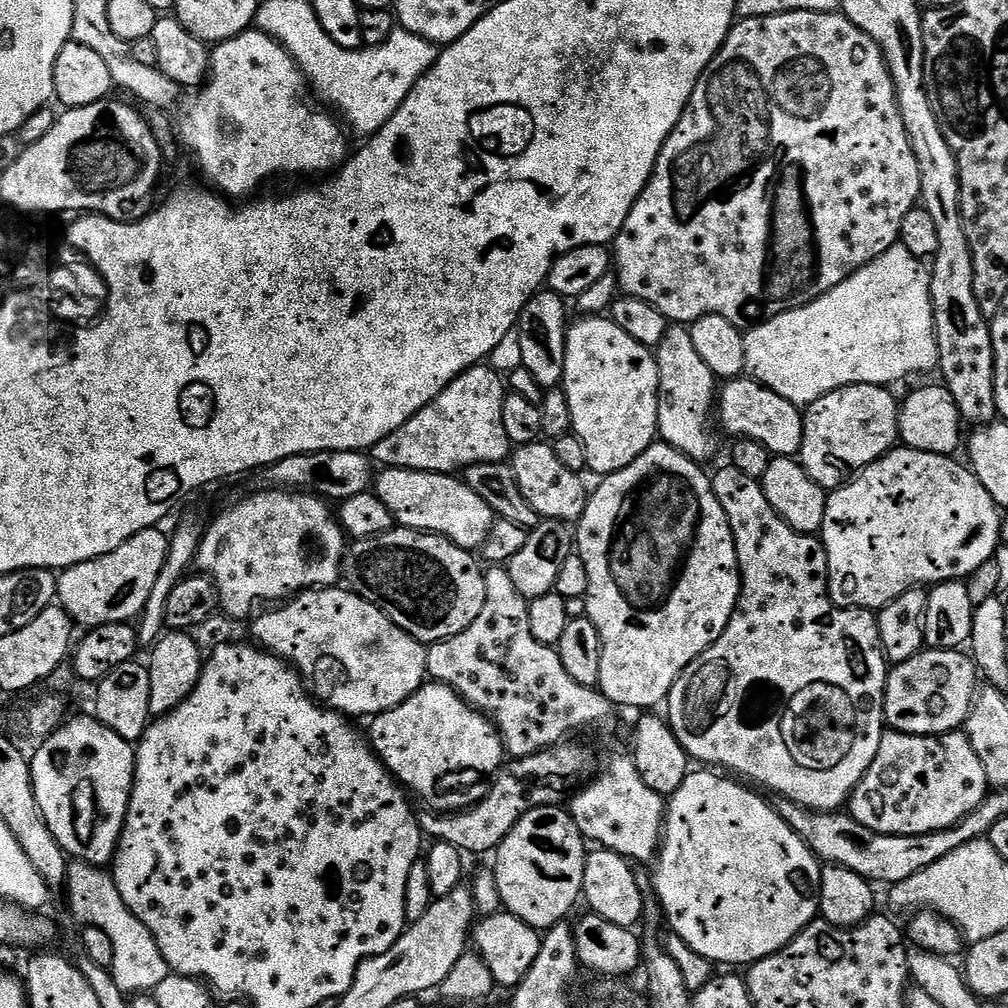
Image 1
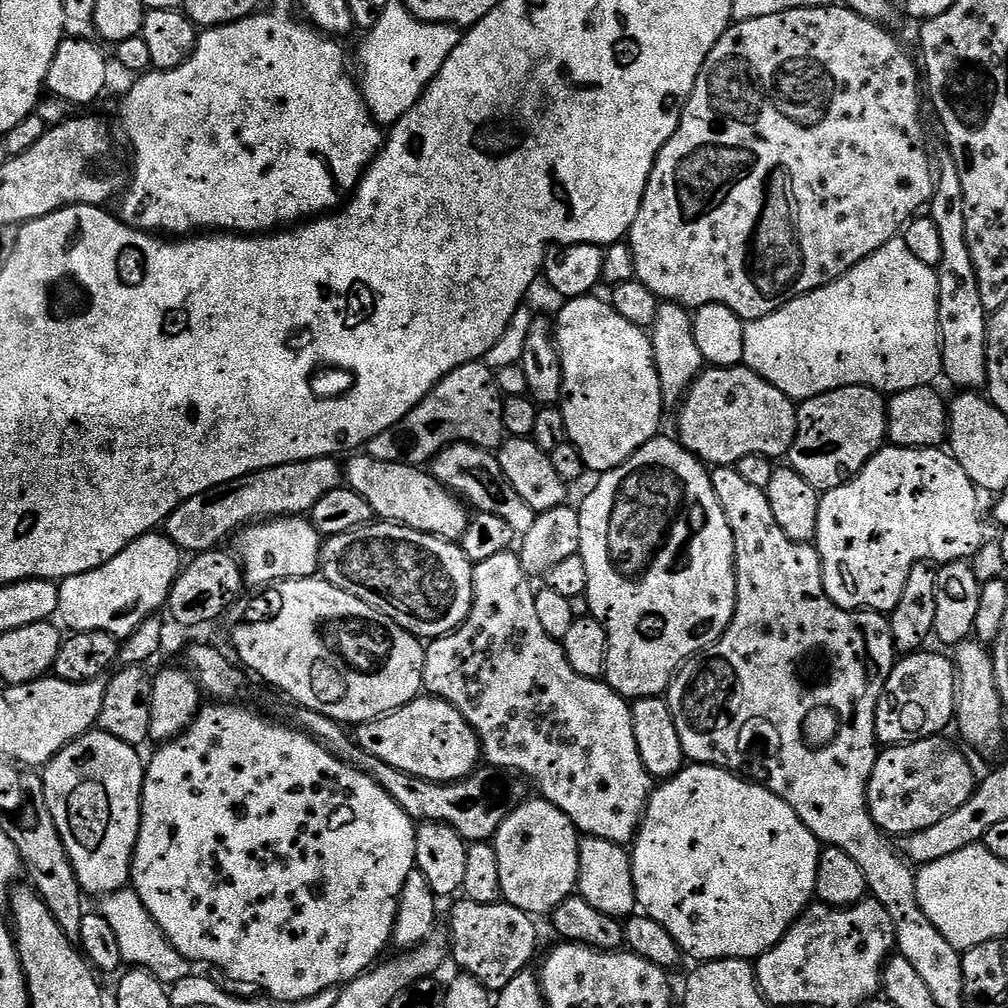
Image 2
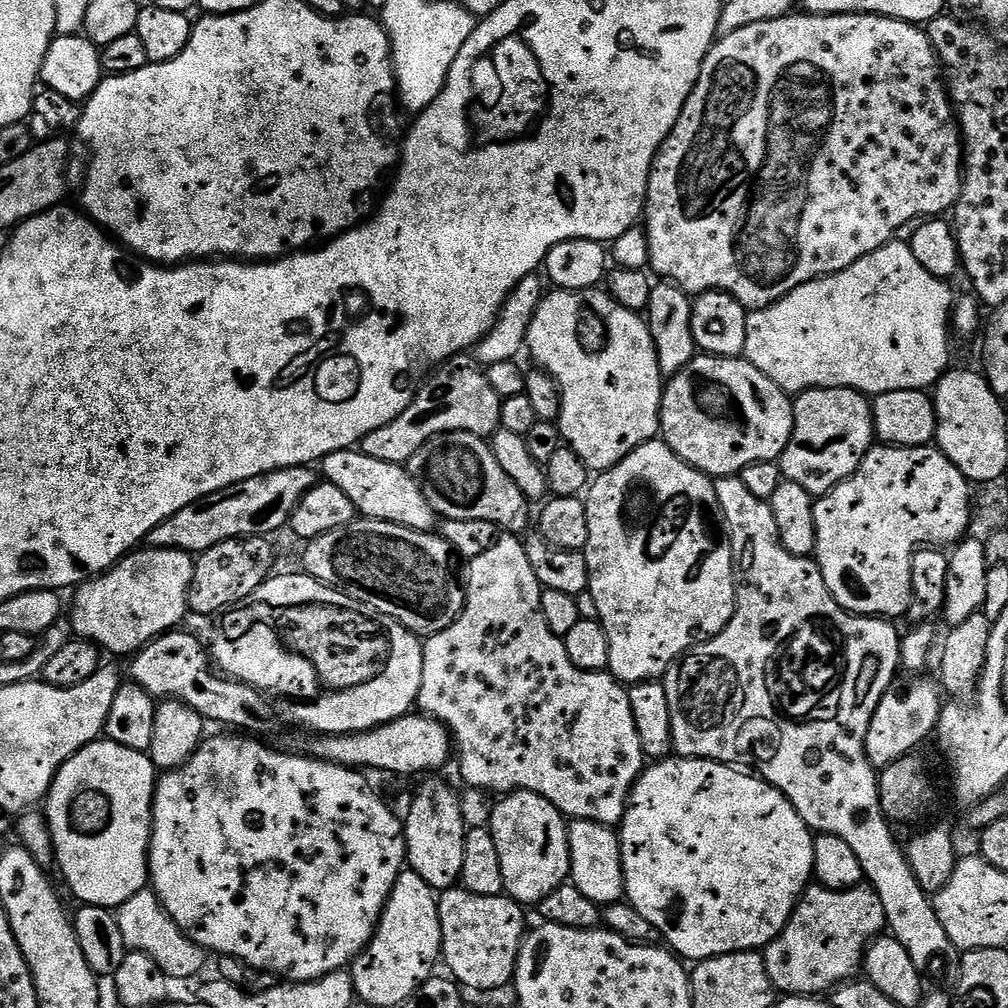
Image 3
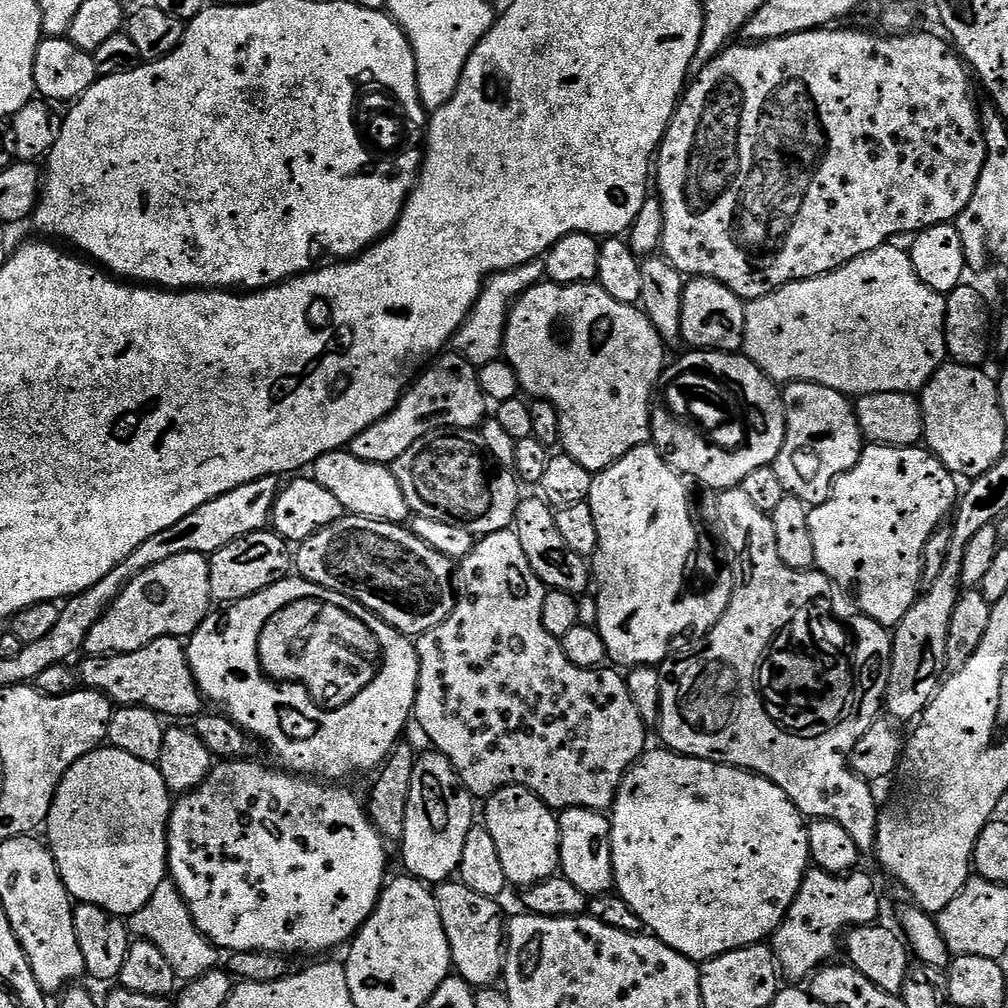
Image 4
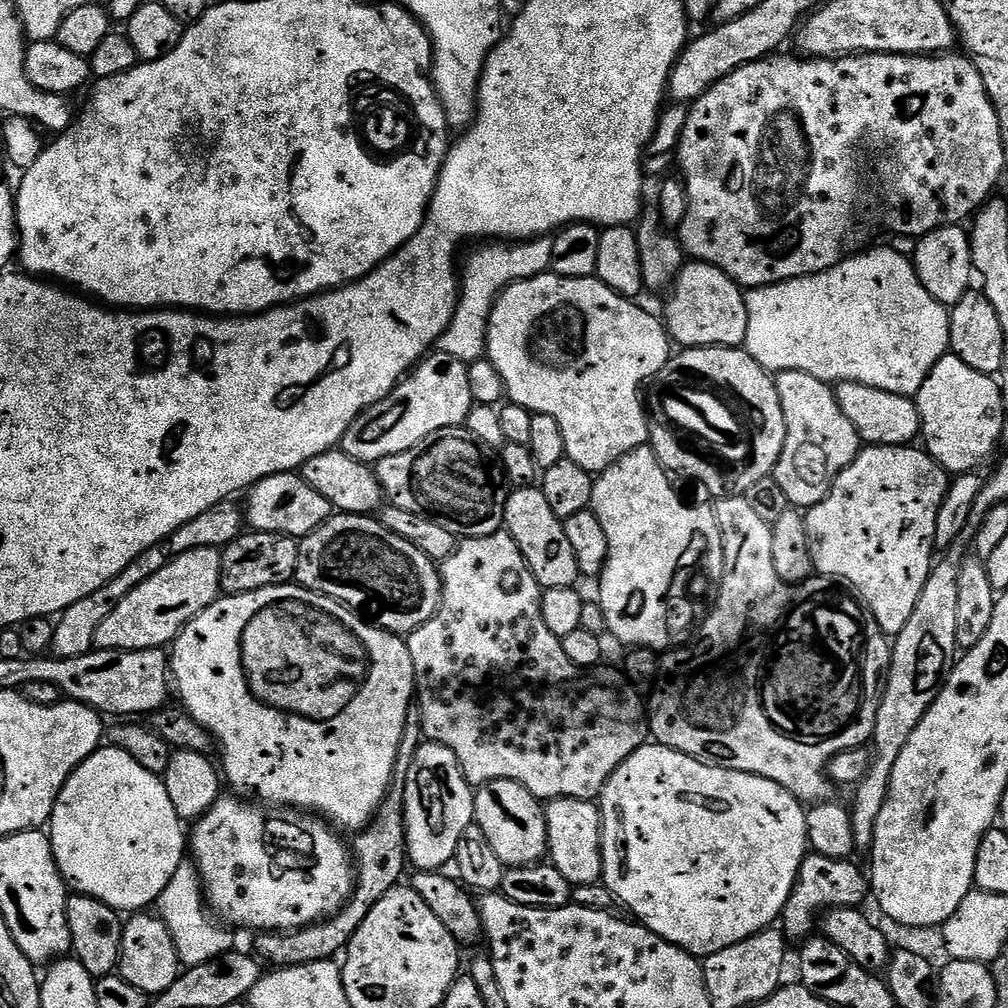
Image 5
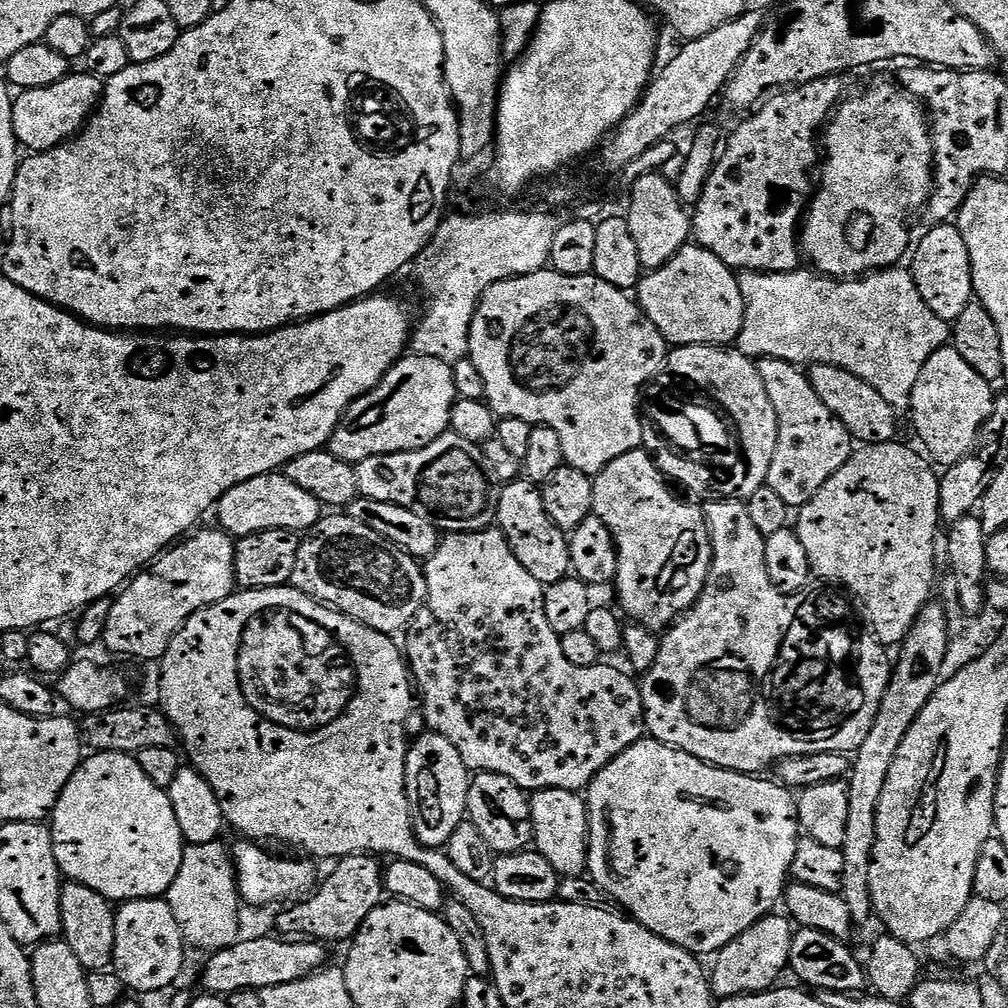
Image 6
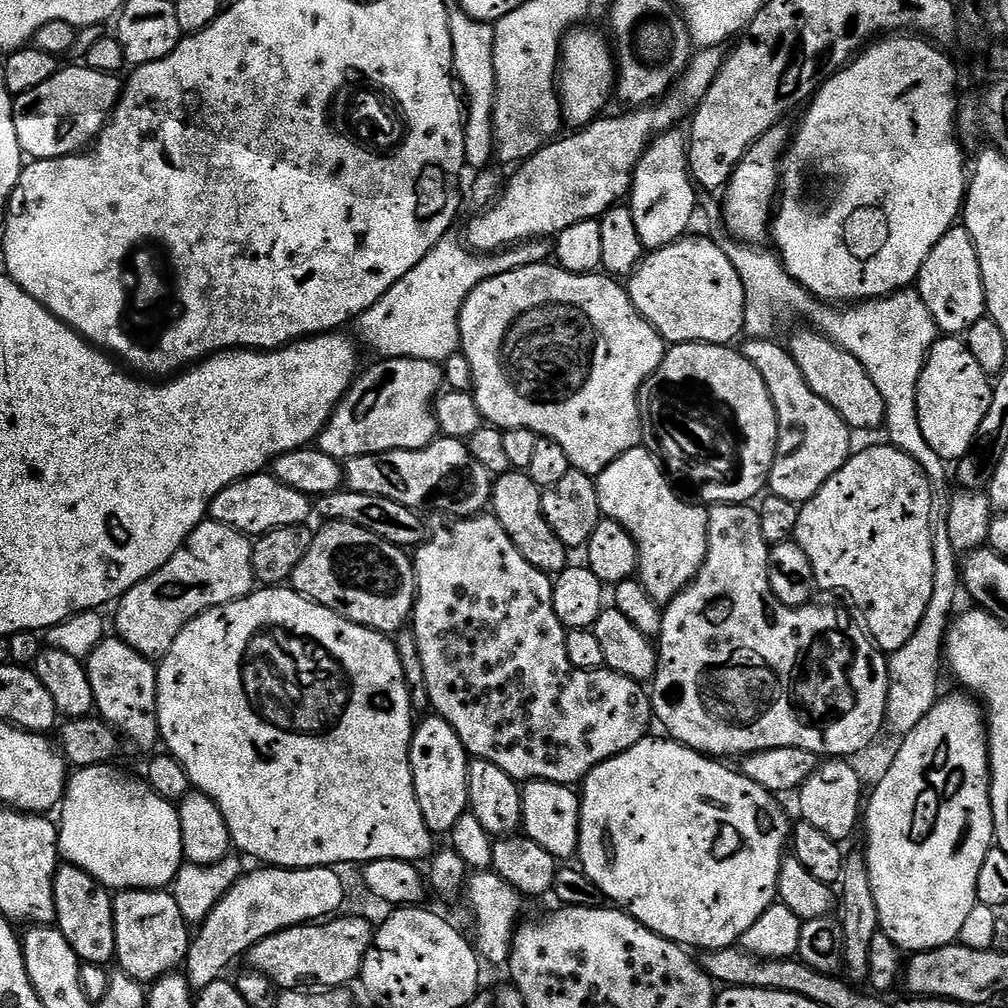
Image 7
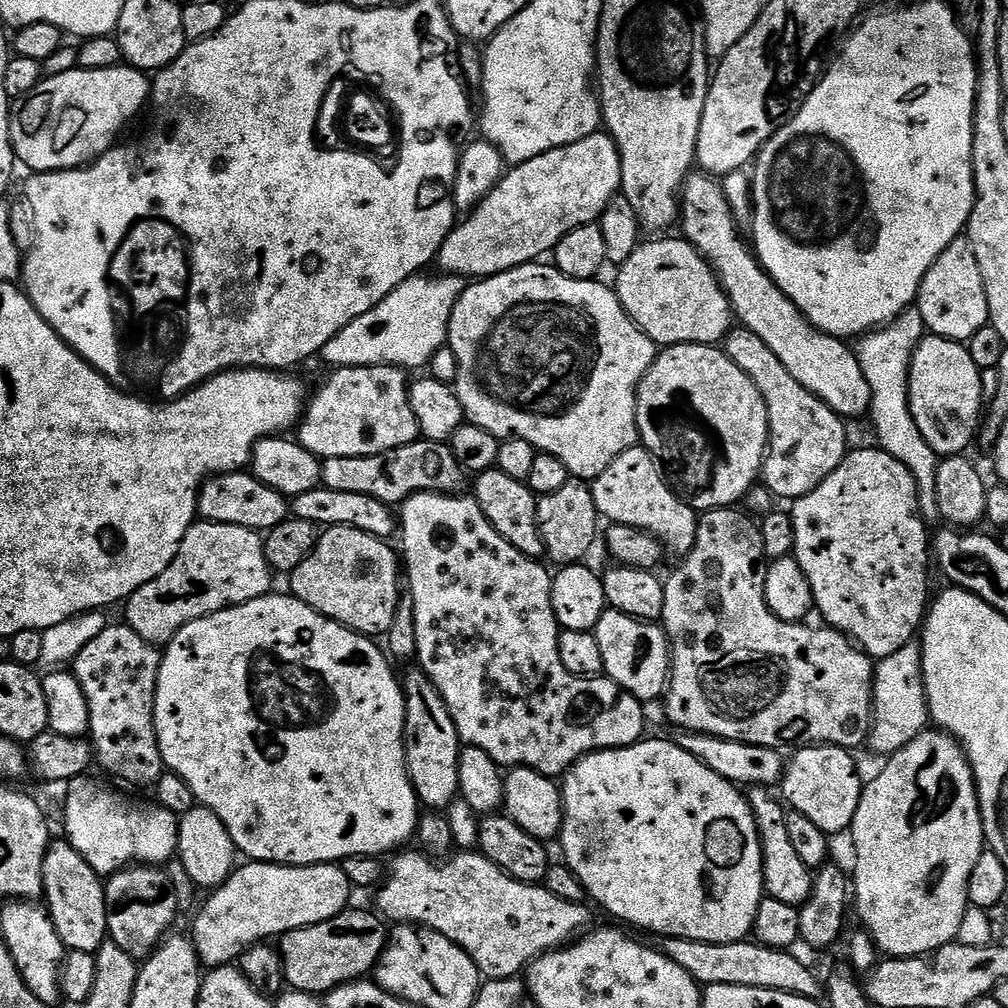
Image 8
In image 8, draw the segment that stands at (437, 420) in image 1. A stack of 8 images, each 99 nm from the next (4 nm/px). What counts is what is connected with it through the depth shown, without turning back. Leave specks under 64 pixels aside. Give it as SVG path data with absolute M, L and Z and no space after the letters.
M383 364L377 368L336 368L333 373L307 401L298 425L298 443L303 448L324 460L358 458L421 439L414 410L410 410L410 380L401 369Z

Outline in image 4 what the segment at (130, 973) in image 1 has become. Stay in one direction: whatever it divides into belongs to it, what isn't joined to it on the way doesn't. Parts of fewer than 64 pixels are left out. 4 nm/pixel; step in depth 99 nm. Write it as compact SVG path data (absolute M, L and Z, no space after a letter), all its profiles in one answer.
M168 878L158 886L158 890L154 890L152 900L131 916L130 932L133 937L148 940L158 946L166 962L170 962L170 970L174 970L180 982L195 982L199 976L213 971L219 965L216 963L220 956L222 960L221 949L210 943L198 930L178 886Z

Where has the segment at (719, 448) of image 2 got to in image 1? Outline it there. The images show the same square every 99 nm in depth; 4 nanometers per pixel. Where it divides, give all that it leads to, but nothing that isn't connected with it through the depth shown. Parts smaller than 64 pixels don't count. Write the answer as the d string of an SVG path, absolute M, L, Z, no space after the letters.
M751 378L727 381L718 392L718 424L729 432L729 437L762 442L773 457L799 457L802 446L804 417L797 405L786 402L782 394L774 394L765 384Z

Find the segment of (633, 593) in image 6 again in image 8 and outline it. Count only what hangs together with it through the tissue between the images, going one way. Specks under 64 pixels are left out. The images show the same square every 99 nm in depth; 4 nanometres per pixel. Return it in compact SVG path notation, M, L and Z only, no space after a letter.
M637 446L618 454L604 473L591 481L590 487L596 508L605 521L646 530L669 553L677 552L677 557L683 558L691 552L696 541L697 509L677 495L656 457L647 448Z

